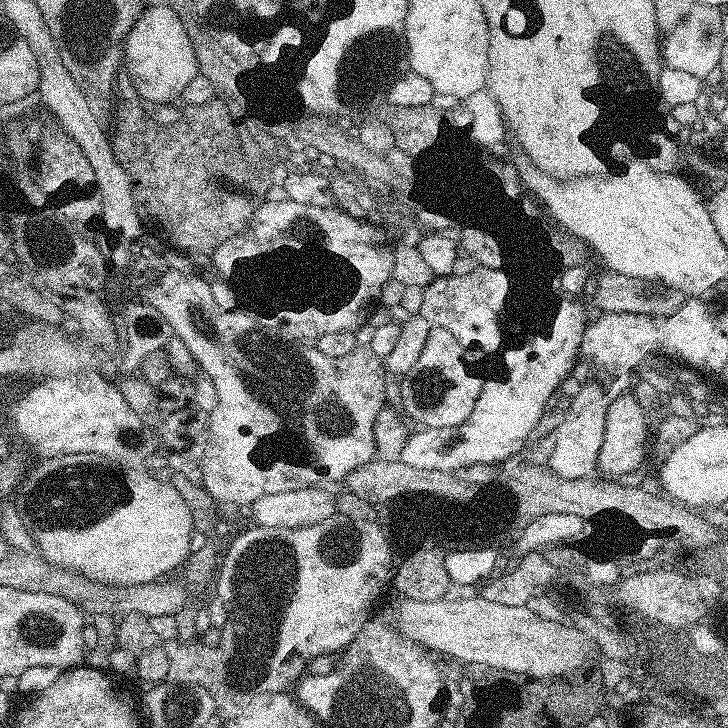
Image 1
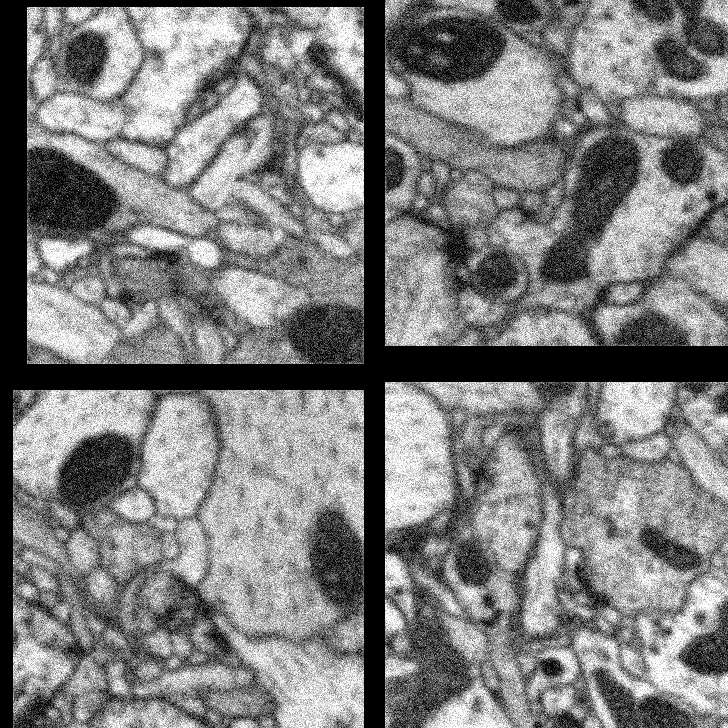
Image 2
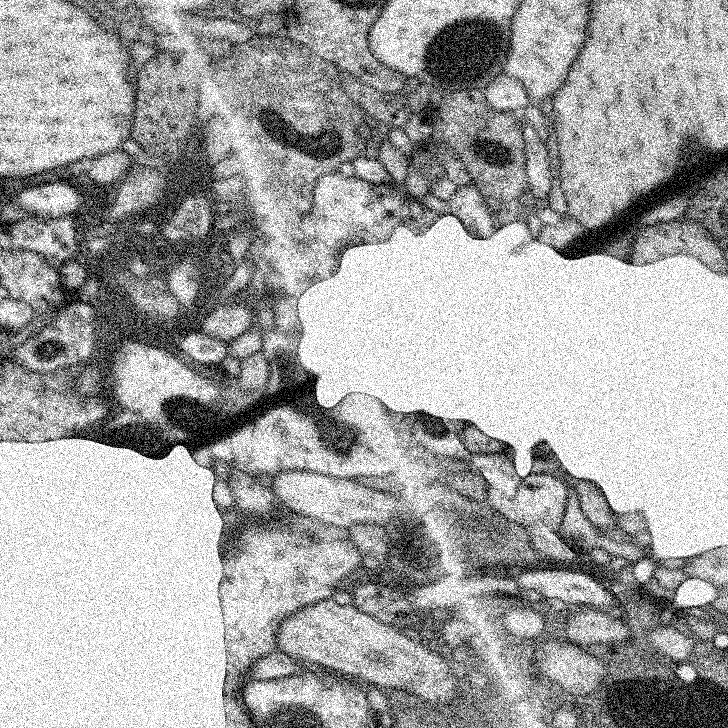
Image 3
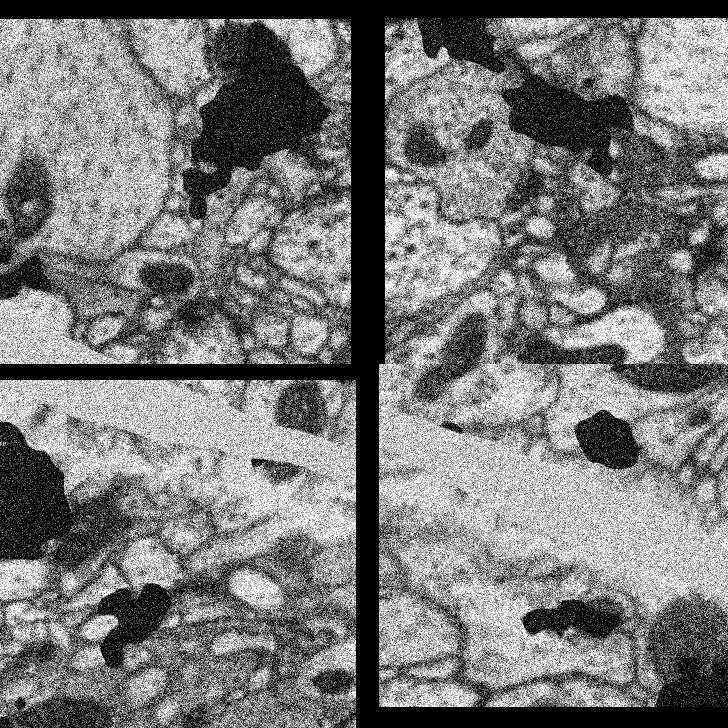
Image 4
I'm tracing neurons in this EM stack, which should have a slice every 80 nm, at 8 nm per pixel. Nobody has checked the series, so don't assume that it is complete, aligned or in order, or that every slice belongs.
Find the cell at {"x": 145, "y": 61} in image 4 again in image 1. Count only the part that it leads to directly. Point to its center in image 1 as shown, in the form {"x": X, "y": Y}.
{"x": 445, "y": 29}

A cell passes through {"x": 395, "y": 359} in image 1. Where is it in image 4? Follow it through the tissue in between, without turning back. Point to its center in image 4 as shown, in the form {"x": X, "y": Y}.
{"x": 271, "y": 330}

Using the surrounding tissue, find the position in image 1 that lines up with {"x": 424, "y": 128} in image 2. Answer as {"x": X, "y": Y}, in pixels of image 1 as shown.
{"x": 77, "y": 576}

